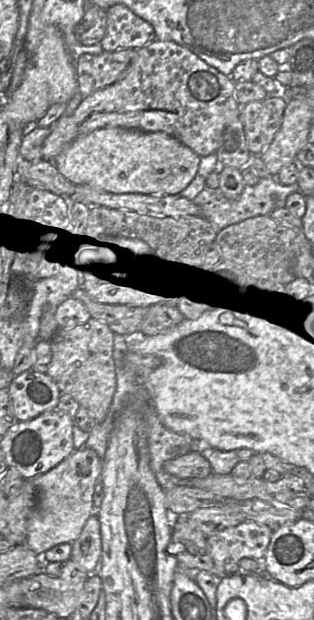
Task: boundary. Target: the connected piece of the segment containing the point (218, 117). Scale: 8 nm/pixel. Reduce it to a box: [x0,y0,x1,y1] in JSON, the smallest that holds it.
[42,40,241,160]

